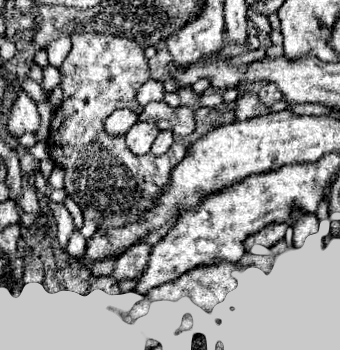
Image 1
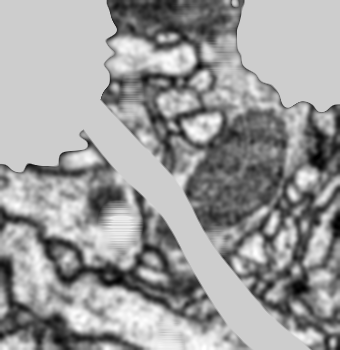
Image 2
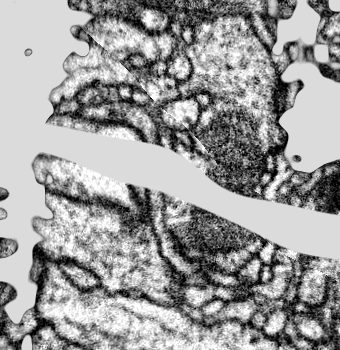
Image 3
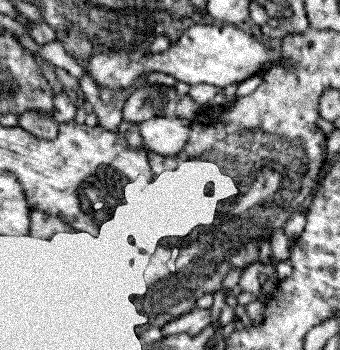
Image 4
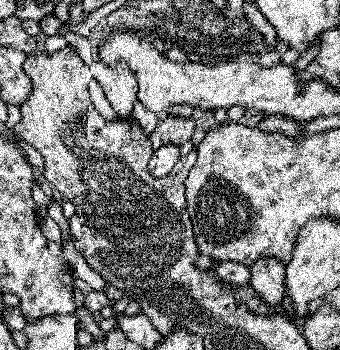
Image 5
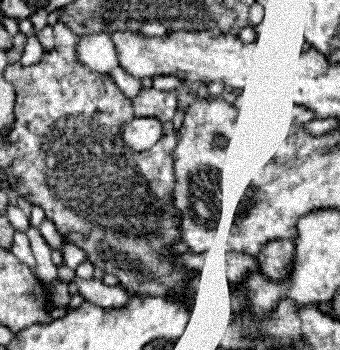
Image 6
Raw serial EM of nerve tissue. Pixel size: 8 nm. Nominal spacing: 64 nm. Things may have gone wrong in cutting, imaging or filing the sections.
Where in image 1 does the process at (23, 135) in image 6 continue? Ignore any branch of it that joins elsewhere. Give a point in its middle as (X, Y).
(111, 183)

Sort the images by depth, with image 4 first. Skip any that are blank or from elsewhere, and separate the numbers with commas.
4, 5, 6, 2, 3, 1

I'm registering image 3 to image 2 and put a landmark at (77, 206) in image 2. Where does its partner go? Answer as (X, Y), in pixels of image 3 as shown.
(89, 234)

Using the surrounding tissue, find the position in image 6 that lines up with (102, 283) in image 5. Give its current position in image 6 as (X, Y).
(72, 258)

